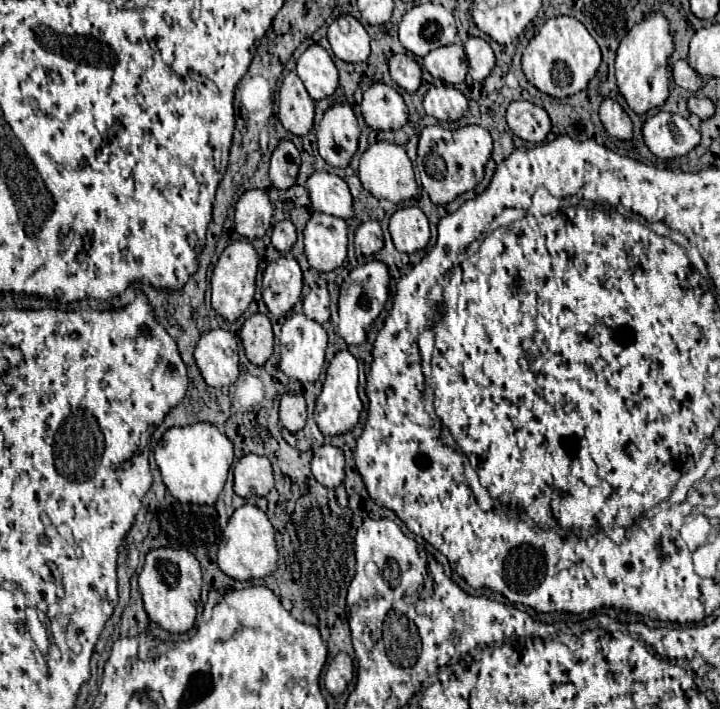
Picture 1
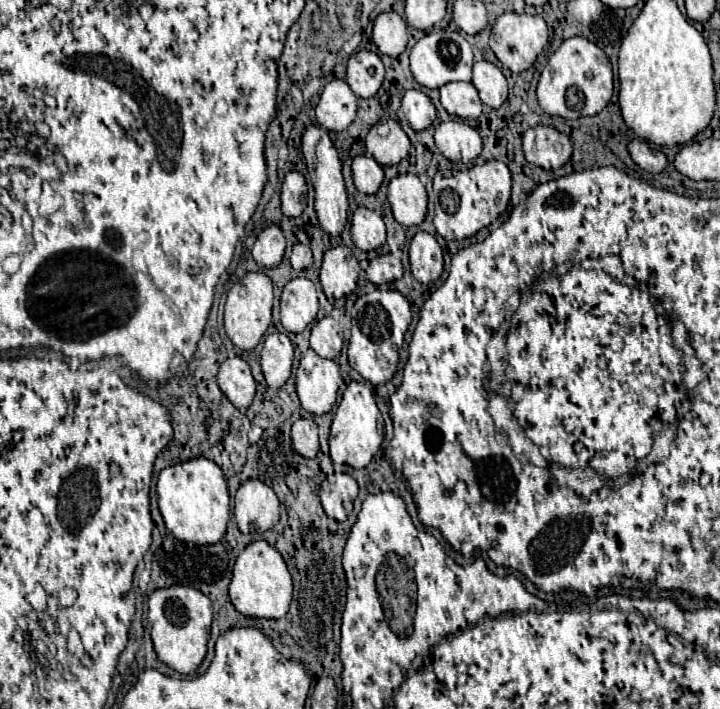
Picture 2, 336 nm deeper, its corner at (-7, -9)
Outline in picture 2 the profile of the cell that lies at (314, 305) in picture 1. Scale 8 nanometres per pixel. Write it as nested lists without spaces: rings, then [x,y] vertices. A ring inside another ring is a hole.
[[[324,317],[312,327],[310,347],[324,359],[338,359],[342,351],[342,327],[332,319]]]

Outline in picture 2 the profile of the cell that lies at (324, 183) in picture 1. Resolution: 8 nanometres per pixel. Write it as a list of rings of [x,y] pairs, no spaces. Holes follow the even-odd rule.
[[[358,207],[352,217],[352,241],[360,251],[374,251],[386,243],[386,227],[376,211]]]

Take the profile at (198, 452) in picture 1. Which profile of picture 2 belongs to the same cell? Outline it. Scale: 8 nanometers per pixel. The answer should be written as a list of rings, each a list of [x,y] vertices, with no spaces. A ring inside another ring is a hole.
[[[198,457],[172,465],[158,475],[158,507],[166,529],[180,543],[212,545],[226,535],[230,519],[230,497],[222,469],[210,459]]]

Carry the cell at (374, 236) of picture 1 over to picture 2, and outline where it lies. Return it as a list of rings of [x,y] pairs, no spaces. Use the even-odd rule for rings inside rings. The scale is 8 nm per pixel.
[[[380,255],[376,259],[370,261],[368,269],[366,269],[366,277],[368,281],[372,281],[374,285],[386,285],[386,283],[392,283],[396,279],[400,279],[404,273],[402,269],[402,263],[398,257],[394,255]]]

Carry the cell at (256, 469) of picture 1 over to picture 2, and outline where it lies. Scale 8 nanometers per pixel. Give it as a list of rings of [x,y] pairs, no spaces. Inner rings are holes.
[[[248,479],[234,497],[234,517],[242,533],[264,533],[280,521],[280,501],[268,485]]]

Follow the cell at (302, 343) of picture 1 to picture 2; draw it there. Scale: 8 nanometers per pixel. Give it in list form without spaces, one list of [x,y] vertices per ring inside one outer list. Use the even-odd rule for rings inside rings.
[[[312,349],[304,353],[296,371],[296,391],[308,413],[326,415],[336,403],[340,383],[342,377],[336,361],[322,359]]]

